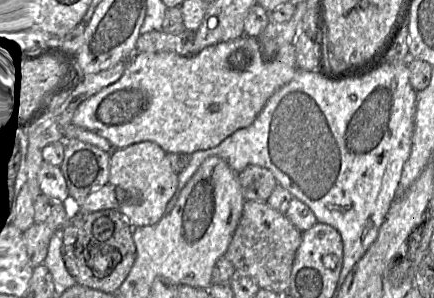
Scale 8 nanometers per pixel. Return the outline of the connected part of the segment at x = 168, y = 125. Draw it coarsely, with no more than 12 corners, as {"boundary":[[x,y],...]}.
{"boundary":[[247,35],[134,53],[72,123],[113,149],[216,147],[293,79]]}

